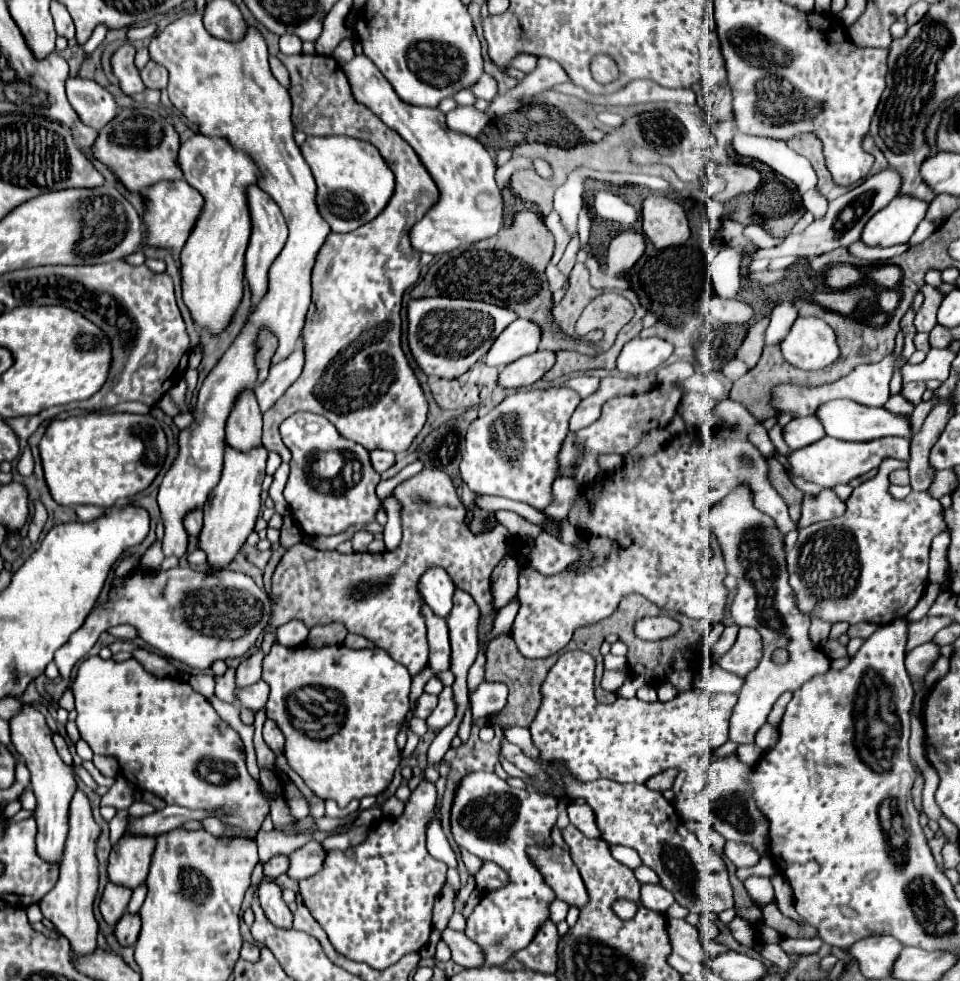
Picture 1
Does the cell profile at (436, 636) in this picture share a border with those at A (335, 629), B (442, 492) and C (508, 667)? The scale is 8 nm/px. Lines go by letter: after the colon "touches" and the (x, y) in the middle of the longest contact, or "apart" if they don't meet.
A: apart
B: touches (426, 633)
C: apart

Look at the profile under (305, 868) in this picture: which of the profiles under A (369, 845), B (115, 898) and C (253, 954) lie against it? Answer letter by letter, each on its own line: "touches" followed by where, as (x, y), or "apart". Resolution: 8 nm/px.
A: touches (319, 869)
B: apart
C: apart

